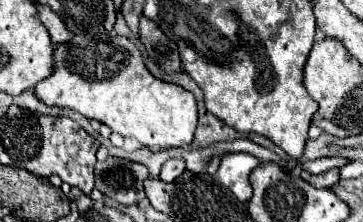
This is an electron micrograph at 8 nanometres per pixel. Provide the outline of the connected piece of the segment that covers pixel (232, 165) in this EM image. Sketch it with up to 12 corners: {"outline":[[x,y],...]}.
{"outline":[[249,153],[221,159],[217,179],[239,201],[251,199],[249,175],[261,161]]}

